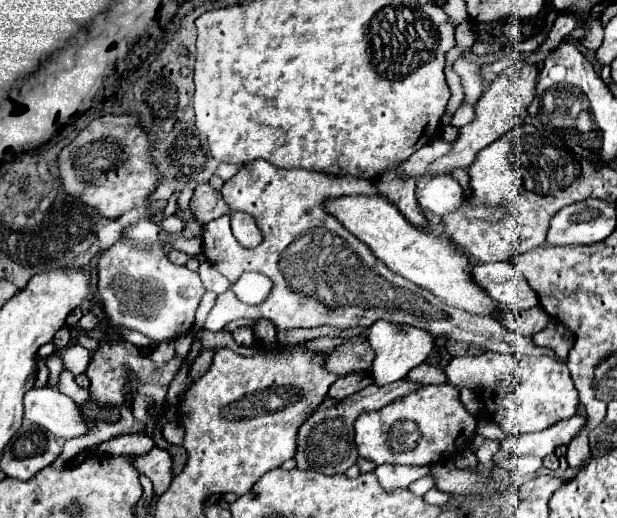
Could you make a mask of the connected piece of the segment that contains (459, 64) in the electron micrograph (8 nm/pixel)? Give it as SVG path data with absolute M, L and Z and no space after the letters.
M459 57L459 59L455 61L453 69L455 69L455 73L461 77L461 85L463 85L463 93L465 93L463 103L467 101L467 103L475 105L475 103L479 101L481 93L483 93L483 91L481 91L481 77L479 77L481 65L479 65L479 63L469 63L469 61L465 61L463 57Z

